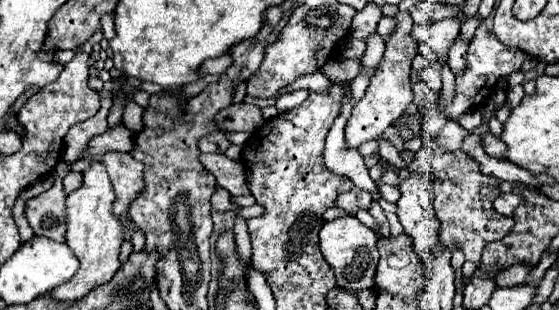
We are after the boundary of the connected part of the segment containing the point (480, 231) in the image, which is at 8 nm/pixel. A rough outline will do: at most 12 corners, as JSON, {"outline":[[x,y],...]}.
{"outline":[[429,138],[409,170],[435,176],[439,244],[481,264],[515,226],[501,180]]}

